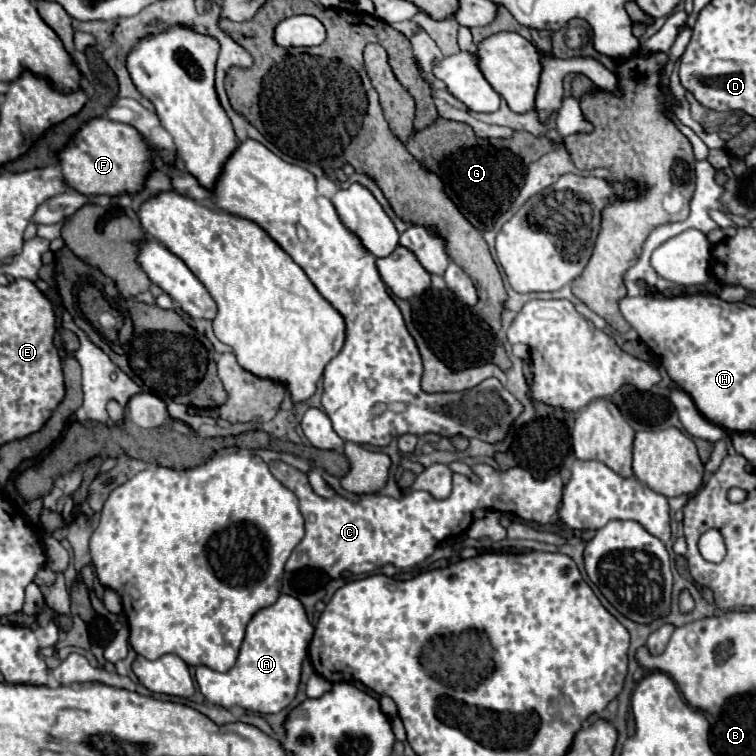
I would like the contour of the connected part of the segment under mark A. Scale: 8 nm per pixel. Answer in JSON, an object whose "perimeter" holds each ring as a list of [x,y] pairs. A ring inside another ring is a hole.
{"perimeter":[[[282,594],[272,606],[260,610],[250,620],[236,664],[228,672],[216,672],[208,666],[198,666],[194,672],[196,684],[204,698],[216,706],[240,706],[256,714],[276,714],[284,710],[296,696],[302,660],[308,654],[312,634],[314,628],[308,622],[300,600]]]}

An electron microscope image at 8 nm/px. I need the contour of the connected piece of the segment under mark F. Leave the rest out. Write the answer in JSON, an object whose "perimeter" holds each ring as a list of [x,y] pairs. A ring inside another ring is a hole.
{"perimeter":[[[108,118],[88,120],[74,138],[56,152],[64,182],[86,196],[116,196],[138,192],[150,172],[150,152],[136,128]]]}

